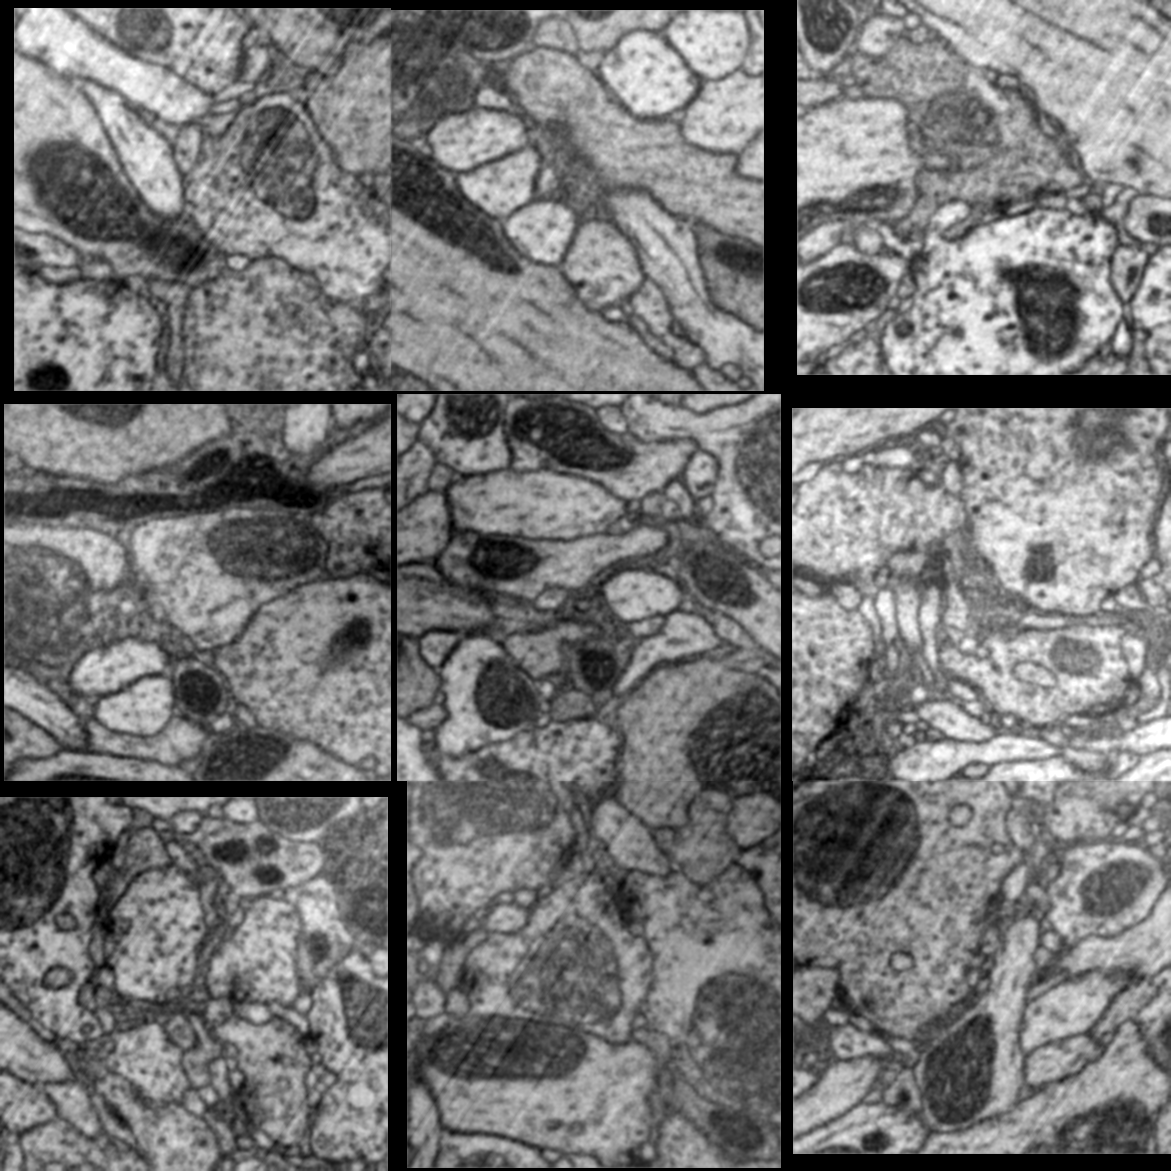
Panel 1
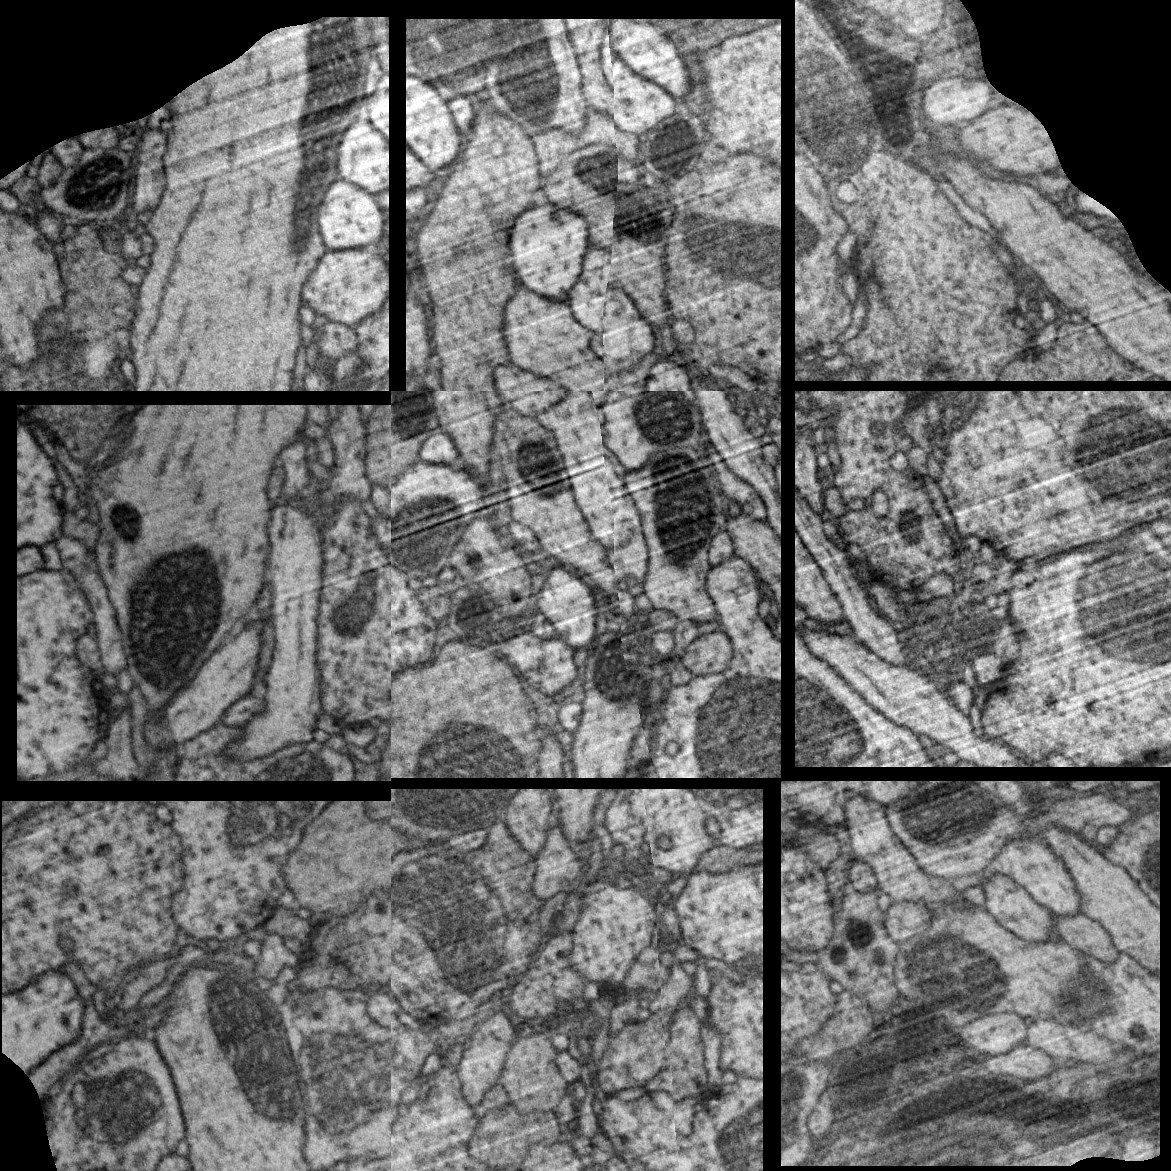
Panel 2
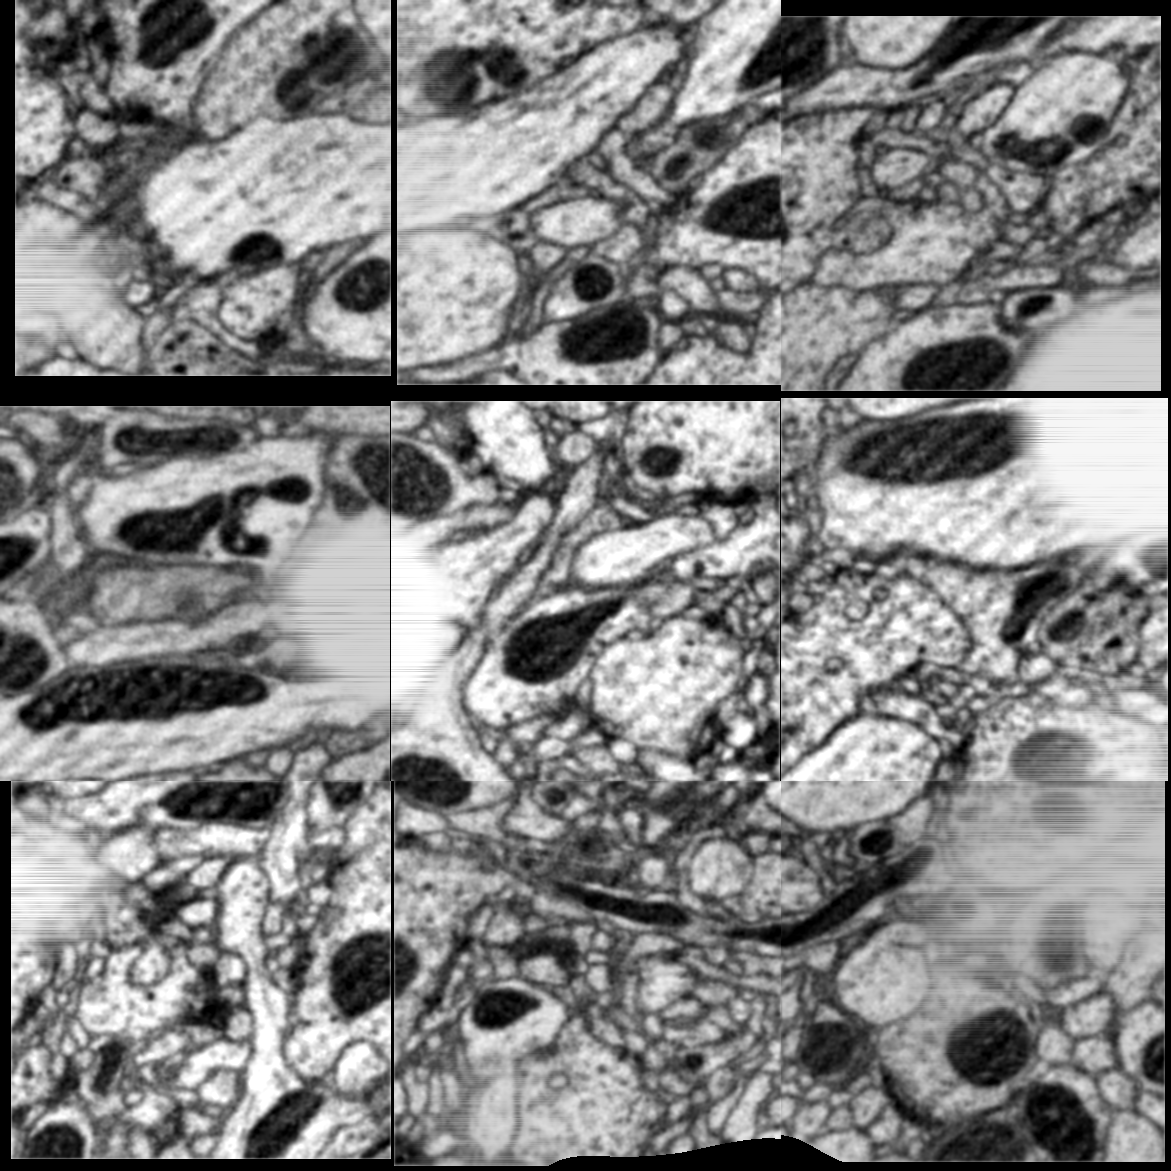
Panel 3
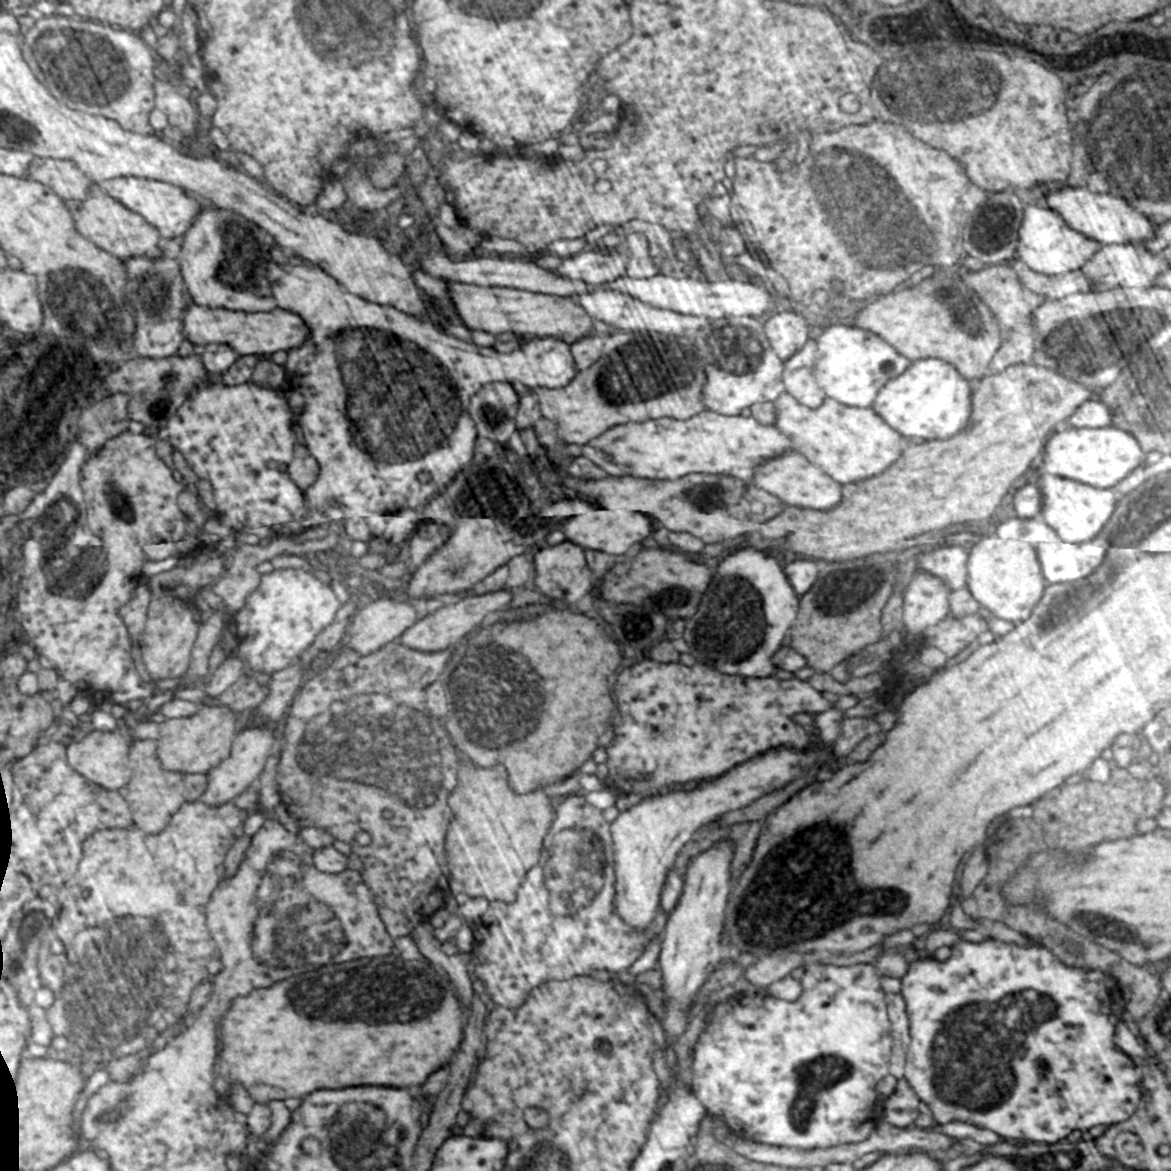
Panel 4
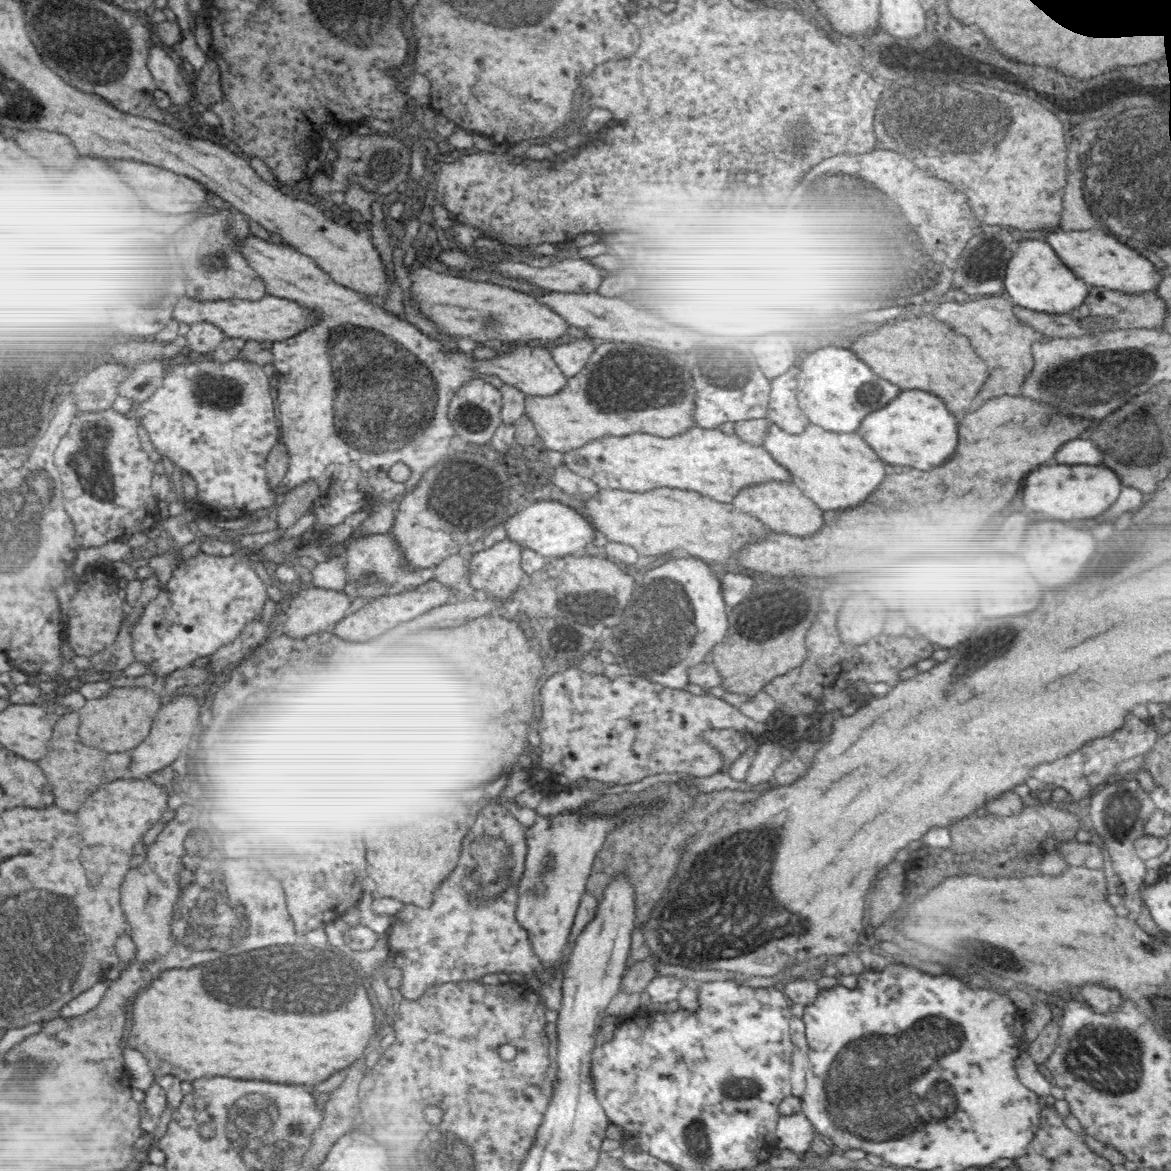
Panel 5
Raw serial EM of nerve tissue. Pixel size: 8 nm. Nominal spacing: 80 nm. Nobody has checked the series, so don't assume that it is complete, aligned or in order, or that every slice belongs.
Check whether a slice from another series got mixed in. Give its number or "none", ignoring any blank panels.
3

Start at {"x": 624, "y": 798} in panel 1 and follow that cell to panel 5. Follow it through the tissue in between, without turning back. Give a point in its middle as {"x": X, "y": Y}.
{"x": 115, "y": 723}

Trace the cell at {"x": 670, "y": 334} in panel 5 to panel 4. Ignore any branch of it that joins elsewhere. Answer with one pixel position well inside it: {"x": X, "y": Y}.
{"x": 627, "y": 314}

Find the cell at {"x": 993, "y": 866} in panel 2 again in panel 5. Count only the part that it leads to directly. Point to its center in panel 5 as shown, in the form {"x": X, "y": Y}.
{"x": 164, "y": 192}

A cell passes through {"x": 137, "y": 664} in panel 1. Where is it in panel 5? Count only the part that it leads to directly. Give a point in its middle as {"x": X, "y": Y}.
{"x": 1097, "y": 259}

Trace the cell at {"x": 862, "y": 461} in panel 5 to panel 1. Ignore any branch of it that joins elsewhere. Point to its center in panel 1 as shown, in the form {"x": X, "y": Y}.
{"x": 729, "y": 112}

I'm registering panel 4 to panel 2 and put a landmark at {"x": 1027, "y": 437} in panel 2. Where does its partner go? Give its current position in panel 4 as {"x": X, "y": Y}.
{"x": 548, "y": 46}

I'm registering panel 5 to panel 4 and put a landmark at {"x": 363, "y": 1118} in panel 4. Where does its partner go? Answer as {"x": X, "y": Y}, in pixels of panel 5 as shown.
{"x": 261, "y": 1106}

